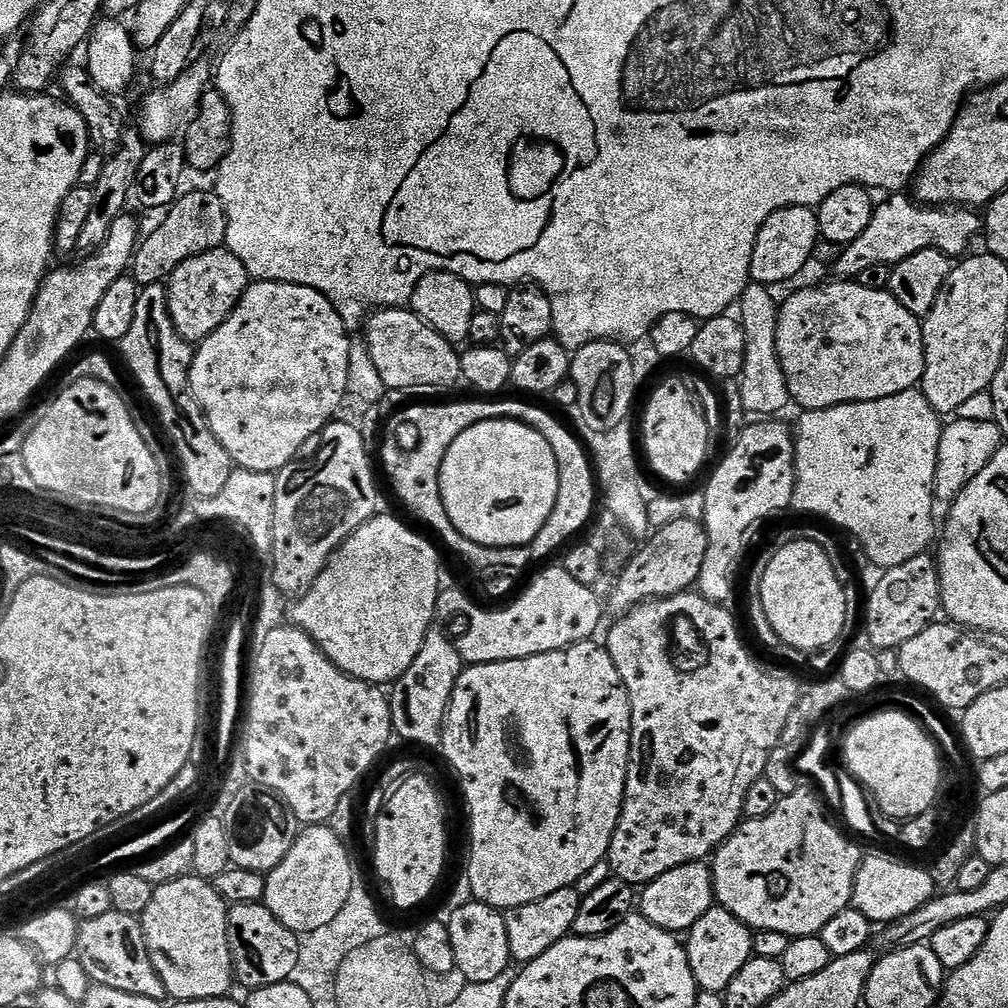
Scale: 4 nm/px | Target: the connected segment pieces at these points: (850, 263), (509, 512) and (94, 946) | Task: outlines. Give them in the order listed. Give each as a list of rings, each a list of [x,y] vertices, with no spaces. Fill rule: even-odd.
[[[892,194],[887,198],[888,200],[884,200],[875,205],[872,210],[872,217],[870,218],[870,226],[866,226],[866,230],[862,230],[862,234],[858,234],[858,238],[854,238],[854,242],[850,242],[849,244],[843,245],[840,257],[836,260],[836,266],[834,262],[834,272],[837,277],[840,278],[858,278],[862,274],[862,270],[870,270],[870,266],[882,266],[883,264],[889,266],[895,266],[898,262],[902,262],[906,258],[910,258],[910,254],[918,254],[918,250],[938,250],[942,254],[946,254],[950,258],[960,258],[965,255],[969,251],[968,247],[971,246],[972,243],[975,242],[976,239],[981,239],[982,236],[982,216],[979,211],[970,209],[970,208],[961,208],[959,206],[925,206],[919,202],[917,202],[911,195],[904,196],[908,194]]]
[[[517,420],[478,422],[470,426],[470,430],[458,434],[446,450],[440,471],[442,502],[458,534],[470,538],[470,542],[487,548],[524,550],[538,538],[542,526],[546,526],[546,518],[550,518],[554,510],[554,502],[558,502],[559,473],[558,458],[554,458],[550,442],[546,442],[538,430]]]
[[[113,910],[102,914],[98,918],[81,920],[75,955],[82,962],[82,967],[86,969],[86,974],[91,978],[93,985],[101,984],[110,990],[122,990],[126,994],[138,994],[142,998],[150,998],[161,1002],[169,999],[166,986],[160,981],[154,970],[154,962],[150,962],[150,950],[146,946],[144,925],[135,916]]]

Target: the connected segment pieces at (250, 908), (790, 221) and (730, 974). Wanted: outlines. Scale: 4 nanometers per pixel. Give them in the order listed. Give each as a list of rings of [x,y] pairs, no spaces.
[[[263,902],[258,904],[234,904],[228,910],[228,941],[230,942],[230,954],[232,955],[232,967],[237,981],[240,980],[248,987],[248,990],[274,986],[291,981],[294,974],[294,966],[298,966],[298,942],[300,936],[290,931]]]
[[[802,206],[779,208],[777,212],[770,214],[770,218],[766,218],[766,222],[758,230],[750,262],[751,279],[765,285],[786,282],[802,270],[808,259],[817,255],[816,240],[820,239],[820,223],[813,209]]]
[[[714,906],[687,933],[686,947],[690,970],[696,979],[697,989],[701,992],[724,993],[734,982],[734,977],[746,962],[752,959],[753,929],[744,924],[725,908]]]

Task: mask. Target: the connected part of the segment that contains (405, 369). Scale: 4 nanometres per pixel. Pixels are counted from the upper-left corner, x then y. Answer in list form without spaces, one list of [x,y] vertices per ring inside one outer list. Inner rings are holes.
[[[407,307],[382,308],[373,311],[368,320],[368,356],[372,359],[372,372],[382,378],[385,389],[397,388],[400,392],[408,392],[411,388],[448,388],[455,380],[461,379],[461,353],[442,334],[438,334],[422,318],[418,318]]]

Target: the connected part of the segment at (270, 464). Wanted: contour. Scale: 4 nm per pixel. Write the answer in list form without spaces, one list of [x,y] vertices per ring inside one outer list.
[[[258,280],[249,283],[248,289],[242,294],[238,306],[195,349],[192,358],[192,368],[189,371],[188,384],[192,388],[192,397],[200,404],[204,416],[208,420],[208,428],[222,442],[222,446],[232,456],[233,465],[239,466],[246,471],[277,473],[287,464],[293,463],[309,447],[310,442],[316,437],[324,427],[333,419],[332,416],[340,408],[344,396],[349,395],[348,378],[353,371],[352,368],[352,340],[348,337],[349,325],[340,316],[340,309],[329,302],[324,295],[310,286],[298,286],[297,284],[287,284],[286,282],[274,282],[273,280]]]

